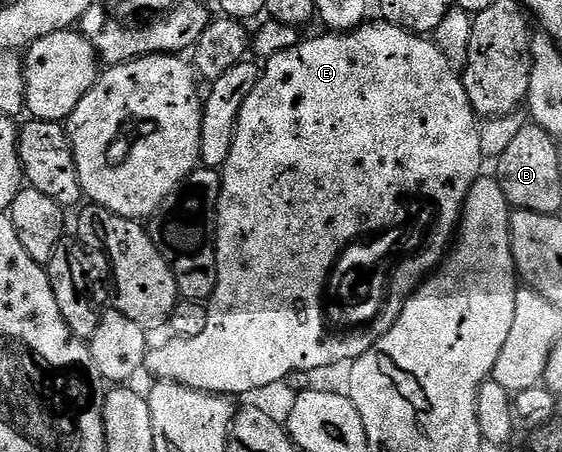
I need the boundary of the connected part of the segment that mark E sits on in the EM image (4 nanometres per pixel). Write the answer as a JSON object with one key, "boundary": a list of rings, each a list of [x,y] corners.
{"boundary":[[[384,19],[370,20],[362,23],[349,33],[326,32],[326,37],[303,39],[291,51],[279,51],[279,55],[268,58],[261,69],[259,83],[255,83],[255,91],[247,95],[247,103],[243,103],[243,111],[239,111],[237,130],[231,143],[231,155],[227,155],[227,163],[220,169],[221,194],[217,200],[217,286],[207,302],[207,328],[195,339],[173,337],[166,345],[150,348],[145,354],[145,369],[157,381],[173,381],[177,385],[186,385],[189,389],[198,389],[204,393],[253,393],[256,389],[265,389],[268,385],[277,385],[284,377],[292,373],[309,373],[312,369],[325,369],[328,365],[341,365],[357,361],[375,343],[380,335],[377,333],[361,333],[361,337],[345,337],[345,341],[329,341],[325,333],[321,333],[321,313],[317,313],[317,293],[321,293],[321,281],[325,281],[325,269],[329,269],[329,261],[333,261],[333,253],[353,237],[353,233],[365,233],[365,229],[377,229],[377,225],[389,225],[393,217],[397,217],[397,197],[401,193],[413,193],[413,189],[421,189],[421,193],[433,193],[441,205],[445,205],[445,213],[461,213],[465,205],[467,191],[482,176],[481,161],[481,126],[477,112],[471,107],[471,99],[467,99],[465,83],[460,72],[457,73],[454,62],[446,50],[438,47],[436,40],[425,35],[408,33],[403,27],[392,25]]]}

